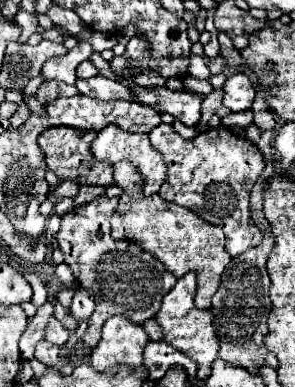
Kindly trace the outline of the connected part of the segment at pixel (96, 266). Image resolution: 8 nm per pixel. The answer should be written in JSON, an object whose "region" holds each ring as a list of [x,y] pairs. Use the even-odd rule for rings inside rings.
{"region":[[[98,195],[90,203],[68,211],[62,217],[62,227],[56,235],[58,249],[64,253],[64,263],[72,269],[78,287],[90,289],[96,295],[96,311],[90,317],[88,329],[82,337],[82,343],[88,349],[98,343],[100,329],[108,317],[122,315],[134,323],[152,319],[154,313],[160,309],[162,297],[176,283],[176,277],[170,275],[158,259],[142,251],[136,243],[112,239],[110,215],[116,211],[116,205],[116,197],[110,199],[106,195]]]}

